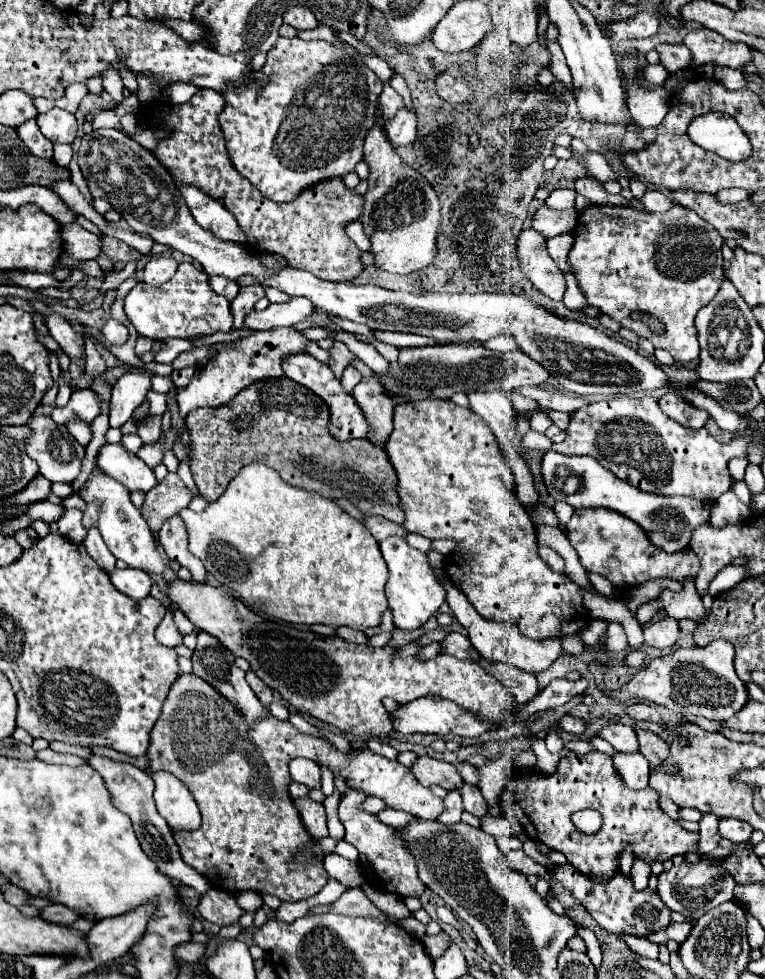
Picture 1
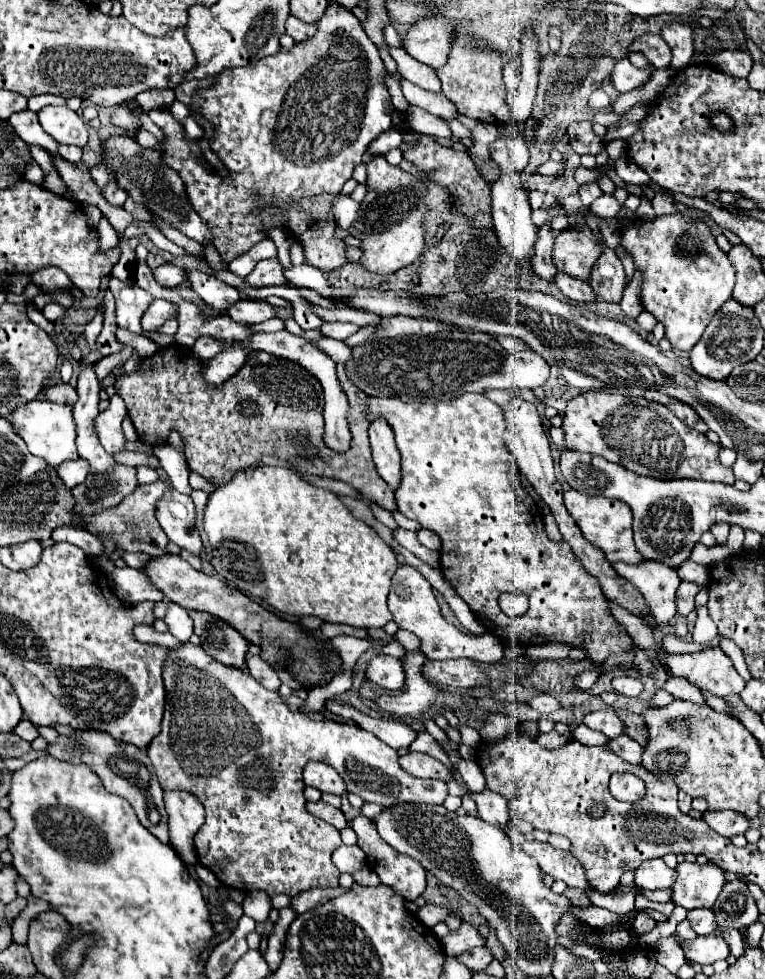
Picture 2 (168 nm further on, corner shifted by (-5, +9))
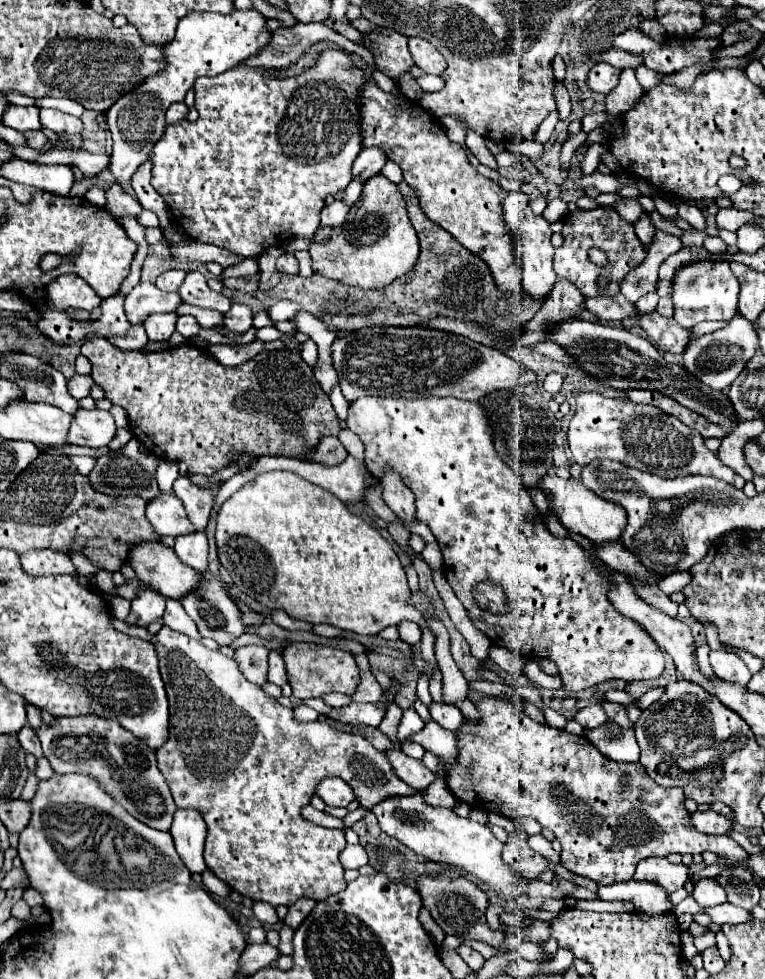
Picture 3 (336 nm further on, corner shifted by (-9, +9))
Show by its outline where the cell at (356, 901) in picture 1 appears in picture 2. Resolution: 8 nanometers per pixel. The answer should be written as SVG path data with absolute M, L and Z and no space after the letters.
M335 887L335 889L309 889L297 897L291 899L291 907L297 911L297 913L305 913L317 905L323 905L327 903L329 899L335 899L339 895L343 895L345 889L343 887Z

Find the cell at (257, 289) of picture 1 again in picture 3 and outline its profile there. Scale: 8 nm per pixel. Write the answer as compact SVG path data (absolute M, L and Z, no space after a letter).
M283 253L277 259L277 271L285 273L285 275L297 275L299 273L299 263L297 263L295 255L293 253Z

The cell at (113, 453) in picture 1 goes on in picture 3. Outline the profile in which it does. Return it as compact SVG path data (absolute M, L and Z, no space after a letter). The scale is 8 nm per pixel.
M77 409L75 419L71 421L71 431L67 433L67 443L85 445L85 447L103 447L115 437L115 421L109 411L87 411Z

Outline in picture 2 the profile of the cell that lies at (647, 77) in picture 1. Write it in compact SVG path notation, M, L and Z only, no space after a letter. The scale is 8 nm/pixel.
M619 59L611 73L611 81L617 91L625 93L625 91L643 87L651 79L653 73L655 73L655 67L651 63L647 63L647 67L643 67L643 69L639 69L629 59Z

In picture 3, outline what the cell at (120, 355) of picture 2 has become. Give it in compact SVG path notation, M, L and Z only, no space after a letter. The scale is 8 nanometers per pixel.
M73 375L69 381L67 381L67 389L71 391L71 397L73 399L83 399L89 395L89 389L91 389L91 377L89 375Z

